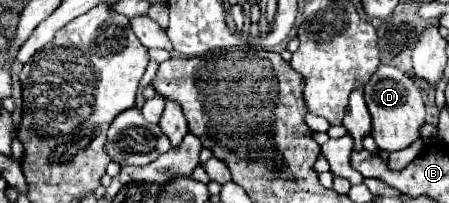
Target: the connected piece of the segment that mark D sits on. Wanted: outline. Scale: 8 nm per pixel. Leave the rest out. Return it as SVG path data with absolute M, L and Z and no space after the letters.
M379 65L377 73L365 85L365 103L373 119L373 139L381 151L399 151L409 147L421 137L421 125L425 125L425 103L413 83L413 79L389 65Z

